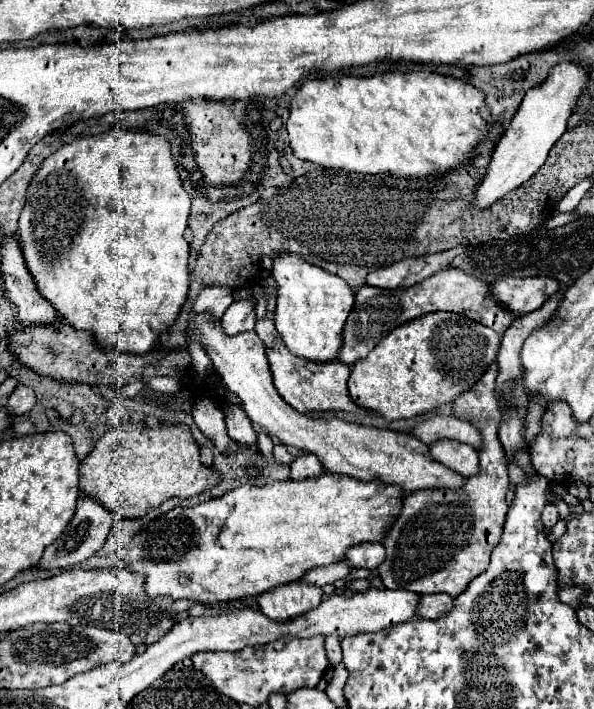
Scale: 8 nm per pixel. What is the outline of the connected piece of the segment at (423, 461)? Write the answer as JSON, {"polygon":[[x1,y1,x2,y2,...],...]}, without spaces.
{"polygon":[[208,314,196,318,196,324,198,324,200,342,206,346,206,352,210,354,220,380,230,392,234,392,242,400,248,418,254,424,262,426,268,434,278,436,284,444,316,454,328,472,346,474,362,482,380,480,386,486,392,484,400,488,402,494,412,494,418,490,438,490,438,488,454,490,454,492,462,490,466,478,450,470,448,466,436,462,428,452,428,444,420,442,414,436,360,426,338,418,314,420,300,412,294,412,292,406,286,404,274,388,272,374,268,368,268,358,266,358,266,346,254,330,228,338,218,326,218,322,210,320]]}

